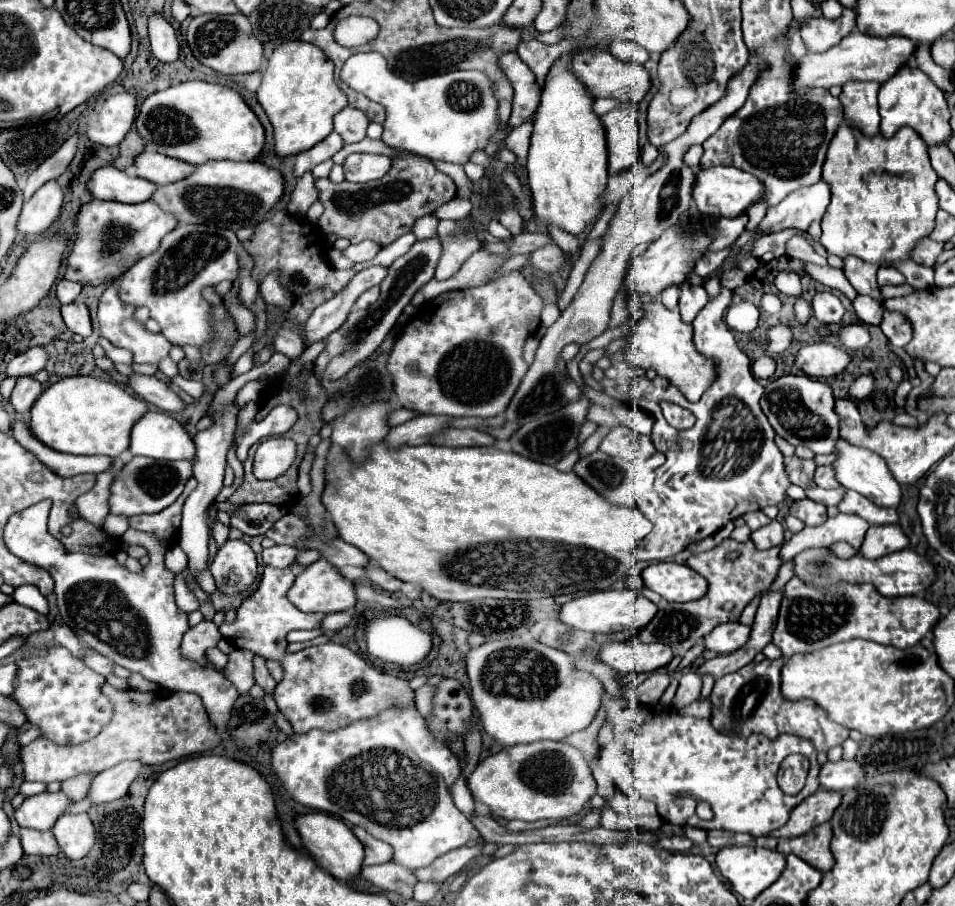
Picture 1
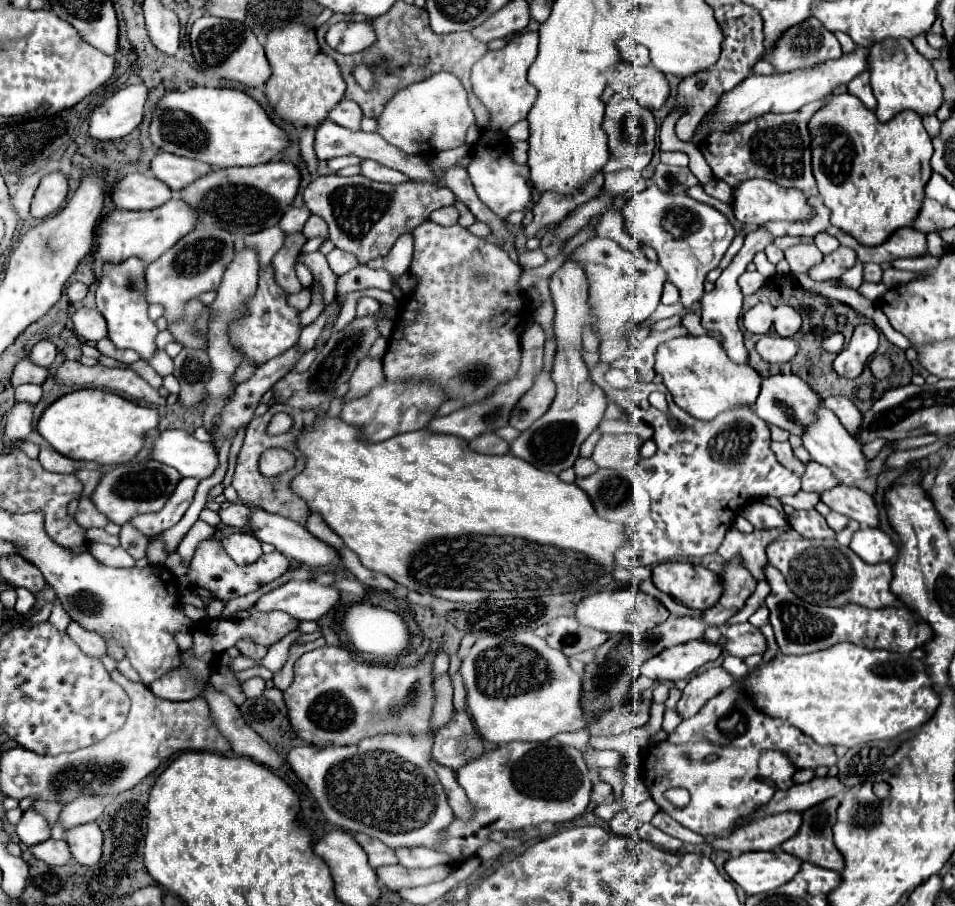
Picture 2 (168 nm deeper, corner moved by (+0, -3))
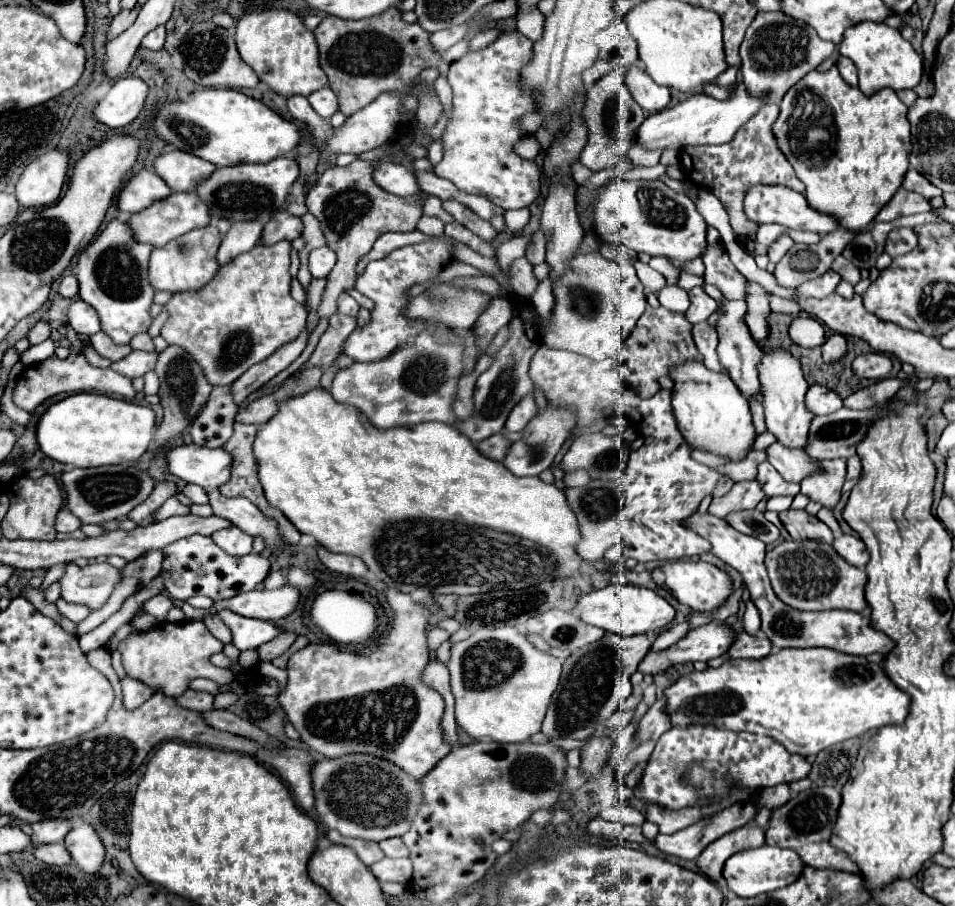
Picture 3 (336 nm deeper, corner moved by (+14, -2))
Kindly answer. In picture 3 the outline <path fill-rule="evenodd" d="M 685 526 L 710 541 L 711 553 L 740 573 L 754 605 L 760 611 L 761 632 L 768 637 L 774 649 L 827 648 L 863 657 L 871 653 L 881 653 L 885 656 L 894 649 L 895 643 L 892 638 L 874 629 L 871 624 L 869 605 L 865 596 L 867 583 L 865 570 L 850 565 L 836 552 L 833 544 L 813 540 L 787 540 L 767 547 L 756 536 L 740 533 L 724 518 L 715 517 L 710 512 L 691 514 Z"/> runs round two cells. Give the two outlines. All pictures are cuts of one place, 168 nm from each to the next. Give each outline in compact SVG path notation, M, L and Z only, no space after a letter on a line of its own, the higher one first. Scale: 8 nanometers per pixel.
M710 512L691 514L685 526L710 541L711 553L740 573L744 580L743 584L750 591L754 605L760 611L761 632L768 637L774 649L827 648L835 649L835 652L863 657L871 653L881 653L885 656L894 649L895 643L892 638L874 629L869 613L860 614L842 609L799 611L779 600L772 589L768 569L765 566L765 554L768 547L756 536L740 533L724 518L715 517Z
M787 540L768 547L765 566L774 593L779 600L799 611L825 611L831 609L868 613L865 588L865 570L850 565L836 552L833 544L813 540Z

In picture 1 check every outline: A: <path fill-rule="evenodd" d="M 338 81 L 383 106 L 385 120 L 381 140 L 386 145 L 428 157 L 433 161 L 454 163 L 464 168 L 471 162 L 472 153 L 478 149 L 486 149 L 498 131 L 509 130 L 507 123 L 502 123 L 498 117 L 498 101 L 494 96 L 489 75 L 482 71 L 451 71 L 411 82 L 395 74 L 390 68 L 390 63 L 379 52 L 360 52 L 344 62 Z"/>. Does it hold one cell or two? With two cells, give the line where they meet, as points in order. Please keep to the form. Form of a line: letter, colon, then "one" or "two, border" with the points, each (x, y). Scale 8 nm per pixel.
A: one

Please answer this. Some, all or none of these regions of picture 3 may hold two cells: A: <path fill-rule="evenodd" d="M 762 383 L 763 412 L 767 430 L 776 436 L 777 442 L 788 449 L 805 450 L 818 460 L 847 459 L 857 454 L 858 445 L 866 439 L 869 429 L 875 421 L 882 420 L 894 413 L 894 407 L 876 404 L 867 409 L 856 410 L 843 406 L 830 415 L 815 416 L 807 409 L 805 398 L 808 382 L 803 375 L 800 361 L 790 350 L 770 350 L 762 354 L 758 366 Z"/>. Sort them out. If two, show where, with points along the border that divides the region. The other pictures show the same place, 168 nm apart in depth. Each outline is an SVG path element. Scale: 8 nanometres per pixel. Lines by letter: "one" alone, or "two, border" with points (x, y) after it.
A: two, border (815, 416), (810, 422), (809, 442), (805, 449)

